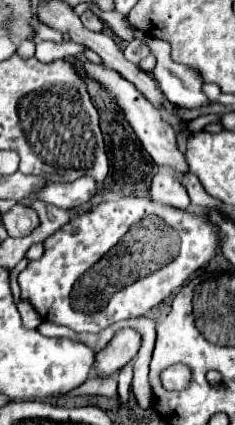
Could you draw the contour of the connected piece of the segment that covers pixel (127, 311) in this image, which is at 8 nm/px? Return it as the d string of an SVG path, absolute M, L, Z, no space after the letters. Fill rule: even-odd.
M113 198L101 202L87 216L77 218L63 230L45 240L45 254L39 260L31 260L29 266L19 272L17 282L21 286L21 298L31 302L43 320L67 326L75 332L99 332L119 320L147 314L153 306L161 304L175 288L183 286L191 272L209 262L219 250L219 230L207 222L205 216L189 214L171 206L151 202L147 198ZM129 232L127 244L121 238ZM111 252L109 266L95 266L103 256Z

